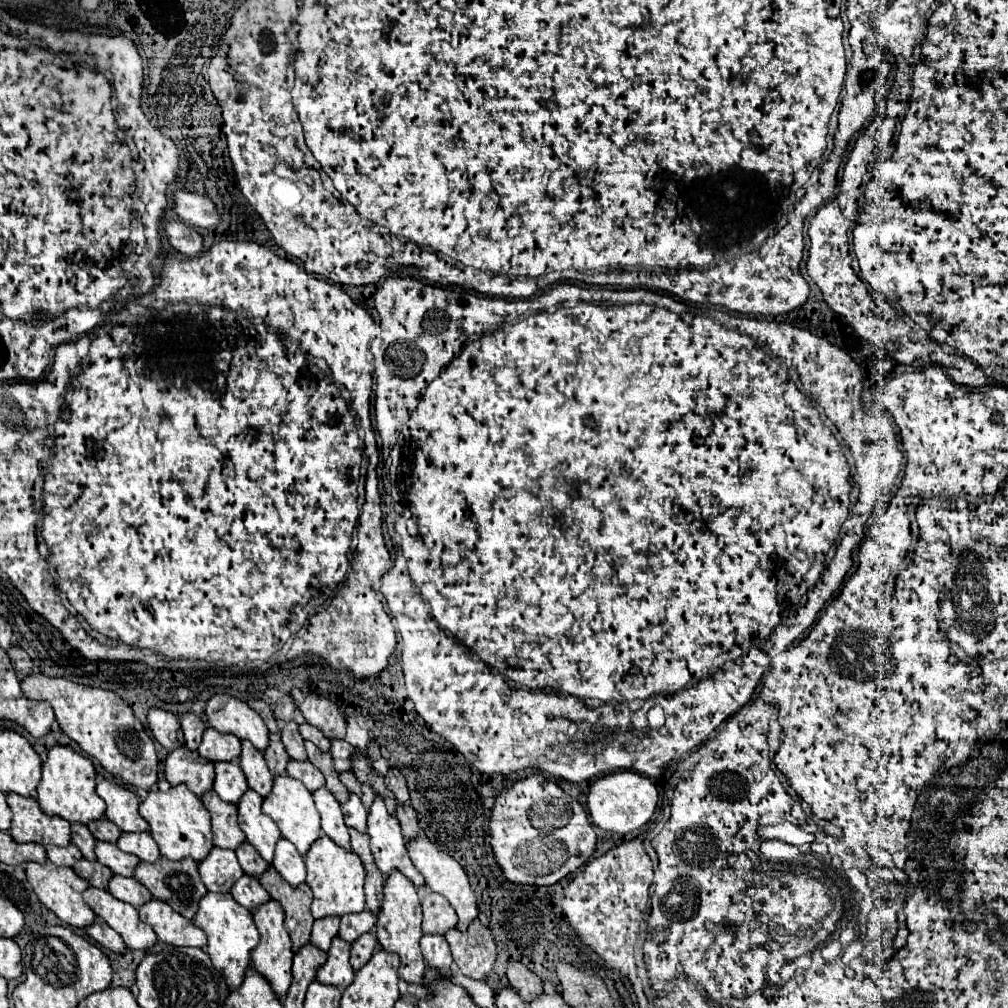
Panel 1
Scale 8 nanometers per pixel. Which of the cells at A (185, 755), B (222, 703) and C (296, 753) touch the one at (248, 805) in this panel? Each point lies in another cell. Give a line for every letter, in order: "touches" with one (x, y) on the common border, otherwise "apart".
A: apart
B: apart
C: apart

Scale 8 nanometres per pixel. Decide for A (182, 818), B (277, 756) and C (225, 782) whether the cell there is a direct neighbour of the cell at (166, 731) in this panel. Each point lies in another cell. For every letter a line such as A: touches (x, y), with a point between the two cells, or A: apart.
A: apart
B: apart
C: apart

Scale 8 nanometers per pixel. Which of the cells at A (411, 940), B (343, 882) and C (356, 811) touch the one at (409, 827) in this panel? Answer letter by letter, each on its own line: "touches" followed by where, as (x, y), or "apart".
A: apart
B: apart
C: apart

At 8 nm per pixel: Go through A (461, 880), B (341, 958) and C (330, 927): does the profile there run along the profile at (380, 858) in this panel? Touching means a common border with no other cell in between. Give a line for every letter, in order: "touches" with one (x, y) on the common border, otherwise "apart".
A: touches (414, 865)
B: apart
C: apart

